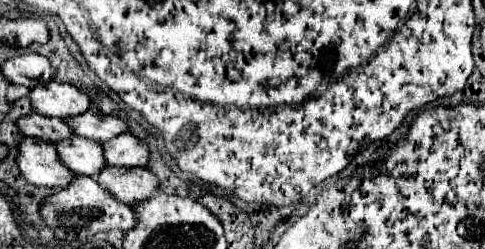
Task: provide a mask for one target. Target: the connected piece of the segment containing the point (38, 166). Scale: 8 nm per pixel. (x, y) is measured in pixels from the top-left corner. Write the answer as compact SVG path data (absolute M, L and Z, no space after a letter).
M24 136L18 142L16 166L20 174L34 186L46 188L64 188L70 184L74 172L70 172L60 160L50 142L42 142L40 138Z

